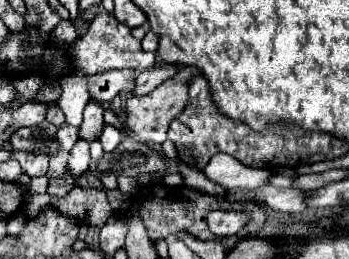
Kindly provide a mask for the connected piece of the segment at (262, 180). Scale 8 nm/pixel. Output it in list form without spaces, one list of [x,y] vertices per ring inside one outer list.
[[[214,155],[210,159],[210,167],[206,167],[204,175],[216,183],[220,183],[226,189],[260,189],[270,183],[270,177],[274,175],[272,169],[250,169],[242,163],[238,163],[230,155]]]

